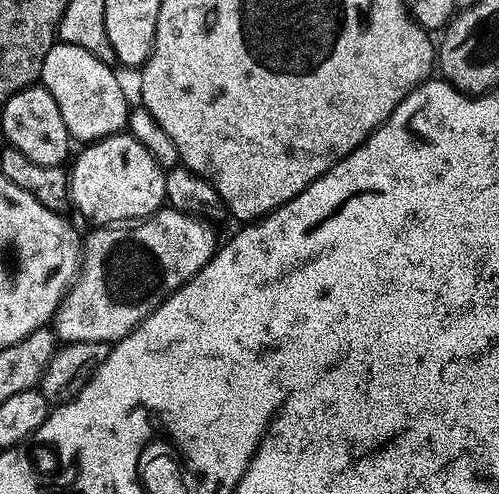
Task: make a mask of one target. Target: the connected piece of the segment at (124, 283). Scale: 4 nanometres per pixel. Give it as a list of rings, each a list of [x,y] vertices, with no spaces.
[[[163,208],[156,211],[155,214],[148,215],[146,218],[133,218],[127,222],[107,222],[105,224],[95,225],[93,229],[91,229],[94,231],[92,231],[87,238],[85,235],[84,241],[81,243],[80,265],[77,268],[77,273],[74,275],[66,292],[62,295],[57,310],[55,310],[52,315],[52,329],[55,335],[57,335],[63,343],[104,342],[113,344],[117,342],[119,338],[123,338],[124,335],[136,329],[136,327],[166,299],[168,294],[171,294],[174,290],[179,290],[189,278],[196,276],[196,272],[200,268],[204,268],[204,264],[208,264],[208,260],[216,249],[214,230],[209,225],[213,226],[209,221],[203,220],[201,217],[175,208]]]

